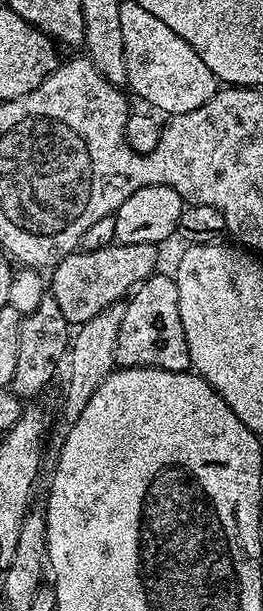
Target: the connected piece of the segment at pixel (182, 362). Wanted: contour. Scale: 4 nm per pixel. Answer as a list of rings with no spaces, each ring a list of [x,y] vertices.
[[[154,272],[140,283],[128,295],[124,303],[123,322],[119,324],[119,334],[115,336],[114,363],[123,366],[154,366],[164,370],[189,370],[189,353],[187,340],[183,336],[183,324],[179,320],[179,302],[176,277],[169,278],[162,272]]]

